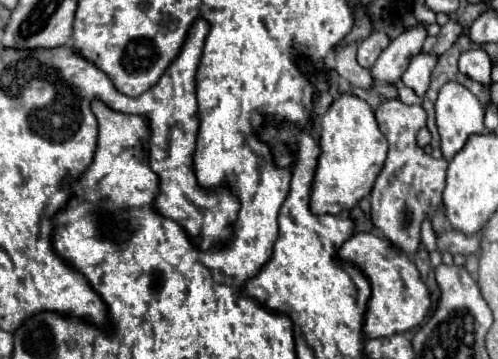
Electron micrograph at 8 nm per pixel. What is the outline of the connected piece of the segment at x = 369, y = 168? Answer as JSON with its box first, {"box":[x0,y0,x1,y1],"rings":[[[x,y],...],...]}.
{"box":[310,93,388,215],"rings":[[[348,93],[332,101],[328,111],[322,115],[320,127],[322,153],[318,157],[318,167],[314,173],[310,209],[314,213],[338,215],[358,205],[358,201],[372,191],[372,185],[386,161],[388,141],[378,129],[370,105],[364,99]]]}

